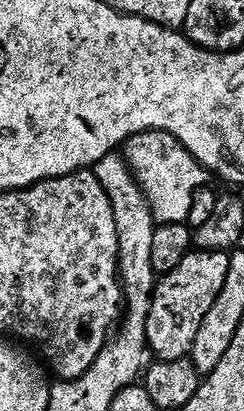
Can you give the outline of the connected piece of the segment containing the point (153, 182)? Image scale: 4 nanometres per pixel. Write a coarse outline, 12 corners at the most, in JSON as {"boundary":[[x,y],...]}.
{"boundary":[[158,129],[123,146],[154,222],[186,224],[209,170]]}

